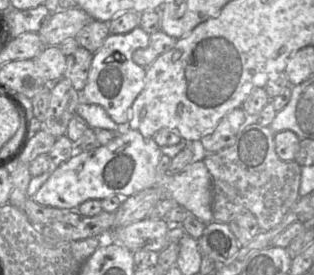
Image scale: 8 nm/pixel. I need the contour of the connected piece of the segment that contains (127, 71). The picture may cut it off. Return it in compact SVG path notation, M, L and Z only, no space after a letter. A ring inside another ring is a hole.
M137 26L126 34L109 34L100 49L93 54L87 82L81 93L81 102L100 105L110 118L119 125L127 127L133 102L145 86L146 68L137 65L132 55L140 48L146 48L150 34ZM115 53L122 55L122 60L114 58Z

